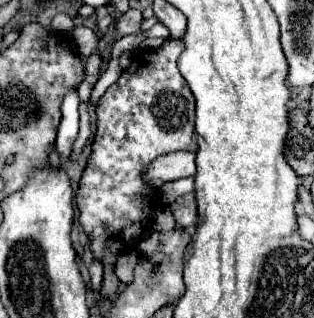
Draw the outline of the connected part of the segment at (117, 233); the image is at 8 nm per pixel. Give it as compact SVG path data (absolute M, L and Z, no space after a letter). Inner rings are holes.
M176 39L166 41L162 47L154 51L138 49L132 55L130 67L122 71L120 79L106 89L106 93L100 97L96 105L96 117L98 117L96 135L92 143L92 153L88 157L88 165L84 169L80 187L76 191L76 205L80 209L80 223L92 241L92 253L104 265L104 279L100 289L102 297L112 297L120 287L120 279L114 273L118 255L134 247L136 241L142 241L144 235L152 231L154 215L156 211L162 209L158 191L144 179L146 167L160 155L198 149L196 131L194 131L194 95L176 67L176 61L182 51L184 51L184 43ZM110 239L118 239L122 243L122 249L118 253L108 249Z

